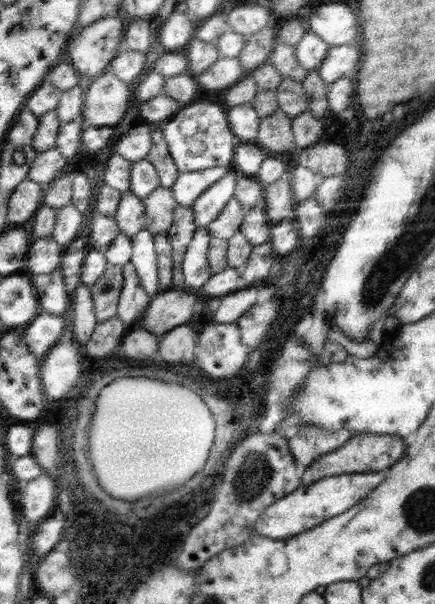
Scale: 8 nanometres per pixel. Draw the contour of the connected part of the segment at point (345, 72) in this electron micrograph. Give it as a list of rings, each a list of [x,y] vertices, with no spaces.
[[[355,45],[330,47],[325,60],[321,62],[317,71],[327,85],[341,78],[351,77],[353,79],[359,59],[361,55],[355,49]]]

